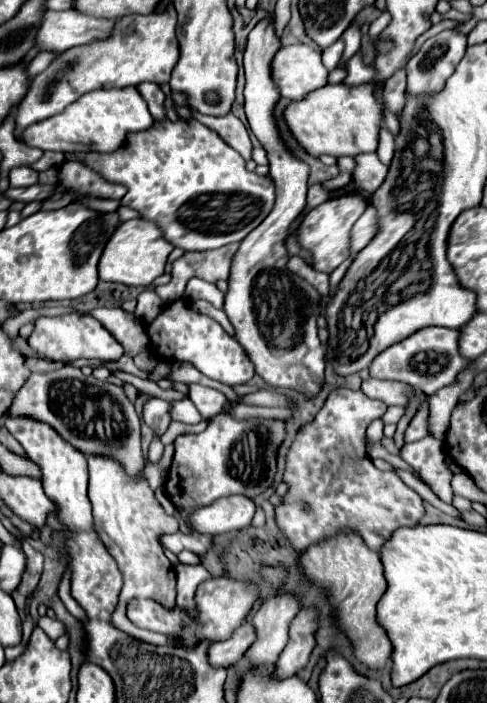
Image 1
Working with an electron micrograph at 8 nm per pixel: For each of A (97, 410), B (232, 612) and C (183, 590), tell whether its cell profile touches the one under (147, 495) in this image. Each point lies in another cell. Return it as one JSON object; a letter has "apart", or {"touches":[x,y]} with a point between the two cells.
{"A":{"touches":[117,461]},"B":{"touches":[146,629]},"C":{"touches":[175,585]}}

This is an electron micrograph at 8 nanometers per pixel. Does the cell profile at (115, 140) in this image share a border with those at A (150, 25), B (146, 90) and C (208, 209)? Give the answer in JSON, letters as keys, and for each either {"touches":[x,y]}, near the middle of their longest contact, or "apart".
{"A":{"touches":[75,101]},"B":{"touches":[145,102]},"C":{"touches":[111,150]}}

